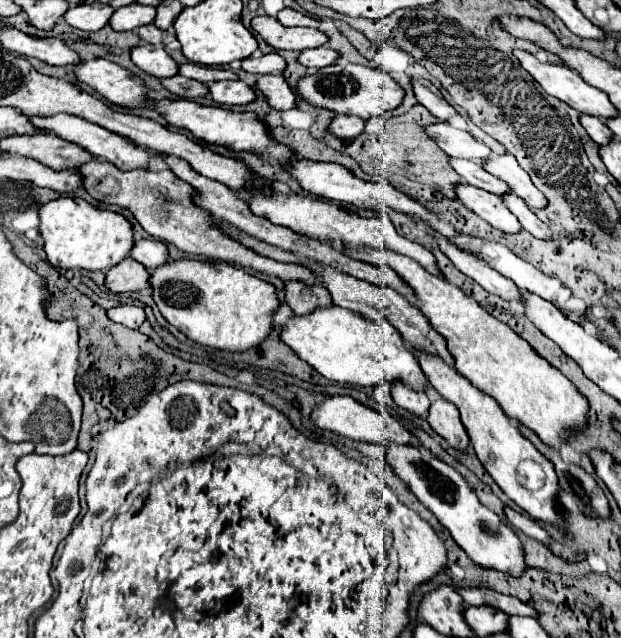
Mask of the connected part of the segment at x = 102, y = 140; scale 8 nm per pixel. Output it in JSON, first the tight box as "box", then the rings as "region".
{"box":[31,114,155,170],"region":[[[59,114],[59,116],[53,116],[53,118],[41,118],[41,116],[33,116],[31,122],[37,126],[37,128],[47,128],[49,132],[53,132],[55,136],[63,138],[63,140],[69,140],[69,142],[75,142],[79,146],[83,146],[85,150],[89,150],[93,156],[97,158],[103,158],[107,162],[113,162],[115,166],[119,166],[121,170],[135,170],[139,166],[151,166],[151,160],[155,158],[155,152],[151,152],[149,148],[145,146],[139,146],[135,142],[131,142],[127,136],[119,136],[111,130],[105,130],[101,126],[95,126],[83,118],[77,118],[77,116],[71,116],[71,114]]]}

